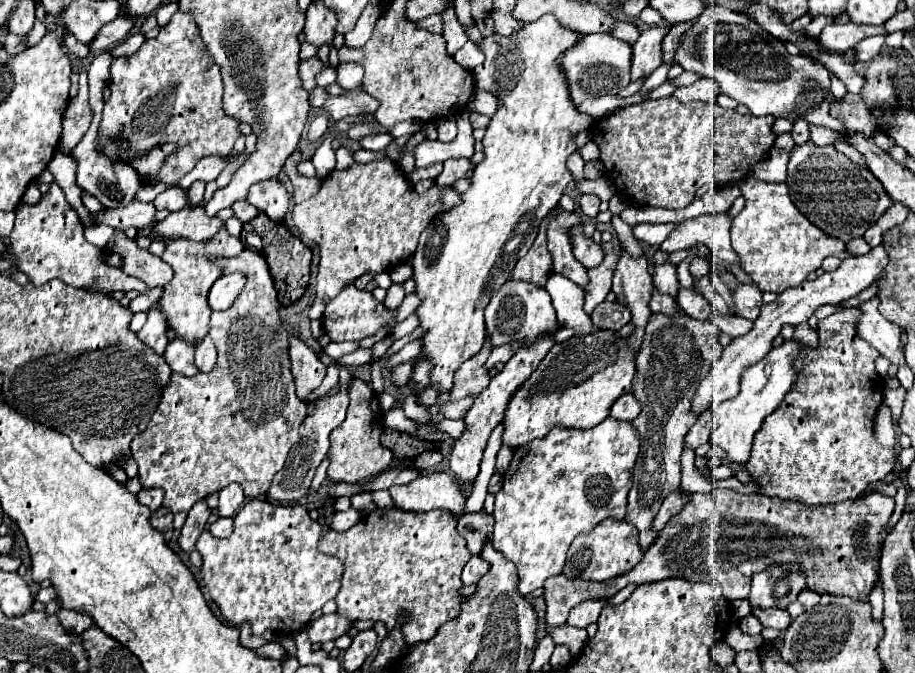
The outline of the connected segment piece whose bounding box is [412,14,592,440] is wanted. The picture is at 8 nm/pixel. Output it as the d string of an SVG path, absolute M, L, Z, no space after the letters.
M542 16L538 22L526 24L520 34L512 38L498 38L488 36L482 38L478 48L484 52L485 60L482 65L474 68L474 82L476 88L492 92L500 104L498 112L490 118L490 124L484 134L484 160L472 172L472 188L464 192L464 200L458 208L450 214L440 214L430 222L430 226L422 232L420 244L412 258L414 268L414 294L422 300L416 308L416 316L420 320L420 328L426 330L420 338L422 354L414 358L414 364L420 360L432 362L430 370L430 386L436 388L438 400L436 404L428 406L428 414L432 422L416 422L414 438L422 440L428 432L438 432L440 422L446 420L440 408L450 402L450 390L454 386L454 374L462 366L462 362L476 356L484 344L486 328L484 328L484 308L488 306L494 292L498 292L512 274L512 268L518 258L522 258L528 248L532 246L538 234L538 222L558 206L562 190L574 176L566 168L566 158L576 150L574 142L570 140L572 132L586 130L592 122L588 114L576 110L570 102L570 94L566 90L566 80L562 70L558 70L558 56L566 52L580 34L566 30L558 24L554 16Z

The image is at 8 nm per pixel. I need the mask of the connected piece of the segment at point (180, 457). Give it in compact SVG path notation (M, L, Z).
M244 248L232 258L212 258L222 274L242 272L246 286L234 304L224 312L212 312L210 336L218 350L218 362L212 372L186 378L172 374L170 386L162 394L158 410L142 434L132 440L132 458L138 464L138 478L142 488L164 490L162 506L172 512L188 512L198 500L220 492L232 482L244 488L248 498L266 494L272 476L284 466L290 448L300 438L300 426L306 418L306 404L296 398L294 376L290 370L288 330L282 326L280 302L262 254Z

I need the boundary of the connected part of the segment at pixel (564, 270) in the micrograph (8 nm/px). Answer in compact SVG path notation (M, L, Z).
M562 210L548 226L548 252L552 254L552 270L566 276L574 284L588 290L588 274L572 254L570 228L578 224L578 216Z

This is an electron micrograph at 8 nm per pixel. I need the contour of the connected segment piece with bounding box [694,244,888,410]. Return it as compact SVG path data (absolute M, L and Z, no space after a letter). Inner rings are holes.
M880 244L864 256L854 256L854 258L842 260L842 264L834 272L826 272L820 278L816 278L814 282L806 280L806 282L802 282L802 286L796 286L796 288L790 288L790 290L782 292L774 302L762 304L760 306L760 316L754 322L752 330L744 336L734 338L724 348L722 358L712 366L710 374L702 380L702 384L700 384L700 388L694 396L694 410L714 408L714 406L718 406L718 402L738 394L738 382L740 382L742 370L746 366L758 362L758 358L764 358L768 354L768 350L772 348L772 340L780 334L782 324L806 322L806 318L810 318L818 306L838 304L838 302L844 302L844 300L856 296L858 292L862 292L864 288L868 288L876 280L876 276L886 268L886 262L888 262L888 246Z

